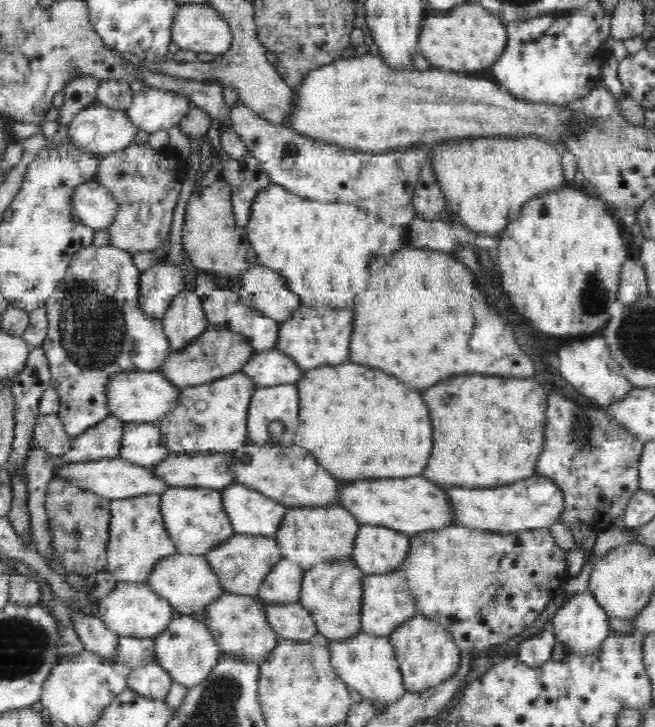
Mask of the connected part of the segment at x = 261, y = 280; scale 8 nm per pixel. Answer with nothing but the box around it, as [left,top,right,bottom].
[239,264,302,323]

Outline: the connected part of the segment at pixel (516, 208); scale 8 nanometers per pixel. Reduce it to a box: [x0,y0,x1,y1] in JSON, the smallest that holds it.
[428,138,566,236]

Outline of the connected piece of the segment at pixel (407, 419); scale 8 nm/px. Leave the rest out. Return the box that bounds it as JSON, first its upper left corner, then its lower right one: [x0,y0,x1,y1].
[293,361,432,483]

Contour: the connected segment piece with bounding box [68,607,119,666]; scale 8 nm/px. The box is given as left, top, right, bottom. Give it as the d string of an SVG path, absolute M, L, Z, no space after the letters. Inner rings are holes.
M74 607L68 609L74 631L82 641L86 651L98 654L106 663L116 666L118 634L108 629L102 620L93 614L83 614Z

